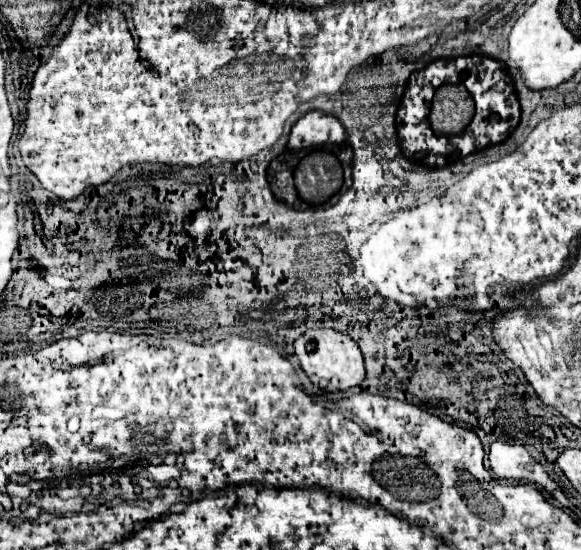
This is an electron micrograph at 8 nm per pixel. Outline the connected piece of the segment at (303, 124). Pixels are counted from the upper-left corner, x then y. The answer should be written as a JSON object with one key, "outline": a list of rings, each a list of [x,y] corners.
{"outline":[[[313,110],[297,120],[297,124],[291,130],[287,148],[303,150],[325,144],[341,144],[345,140],[347,134],[335,116]]]}

